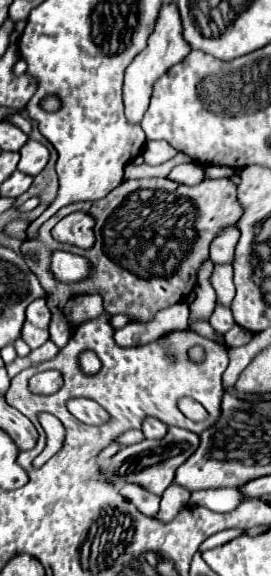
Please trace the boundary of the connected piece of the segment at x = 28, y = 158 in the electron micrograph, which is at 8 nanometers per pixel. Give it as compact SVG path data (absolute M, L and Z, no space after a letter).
M35 140L25 142L25 146L19 150L19 154L21 154L21 160L17 164L17 170L23 174L29 174L29 176L39 174L49 160L49 150Z

